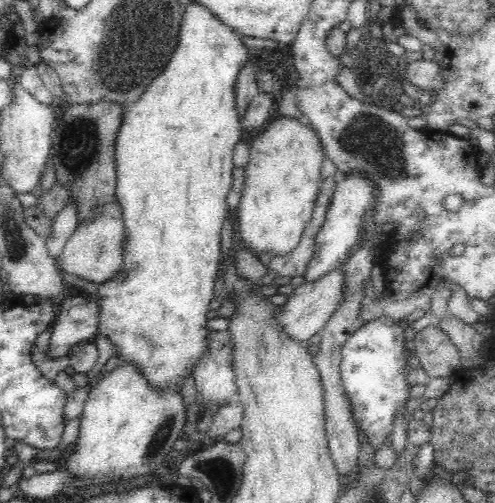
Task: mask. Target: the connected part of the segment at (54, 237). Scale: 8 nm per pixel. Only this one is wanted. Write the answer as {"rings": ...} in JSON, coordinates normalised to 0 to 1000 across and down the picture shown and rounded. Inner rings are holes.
{"rings":[[[137,402],[107,435],[105,459],[91,477],[99,505],[115,515],[129,499],[133,481],[156,453],[149,402]]]}

